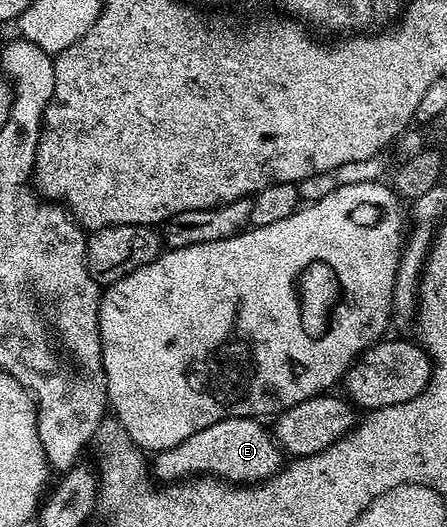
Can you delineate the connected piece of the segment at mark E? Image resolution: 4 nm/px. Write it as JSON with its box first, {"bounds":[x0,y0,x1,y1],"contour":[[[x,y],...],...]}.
{"bounds":[151,418,283,484],"contour":[[[256,418],[219,420],[219,424],[211,424],[211,428],[203,428],[203,432],[195,432],[195,436],[187,436],[187,440],[183,440],[183,444],[175,444],[175,448],[156,451],[151,458],[152,477],[161,484],[172,484],[188,480],[194,476],[212,476],[221,479],[223,482],[232,482],[234,484],[260,484],[266,482],[271,475],[281,469],[283,451],[278,446],[272,433],[266,427],[264,430],[261,426],[264,425]]]}

